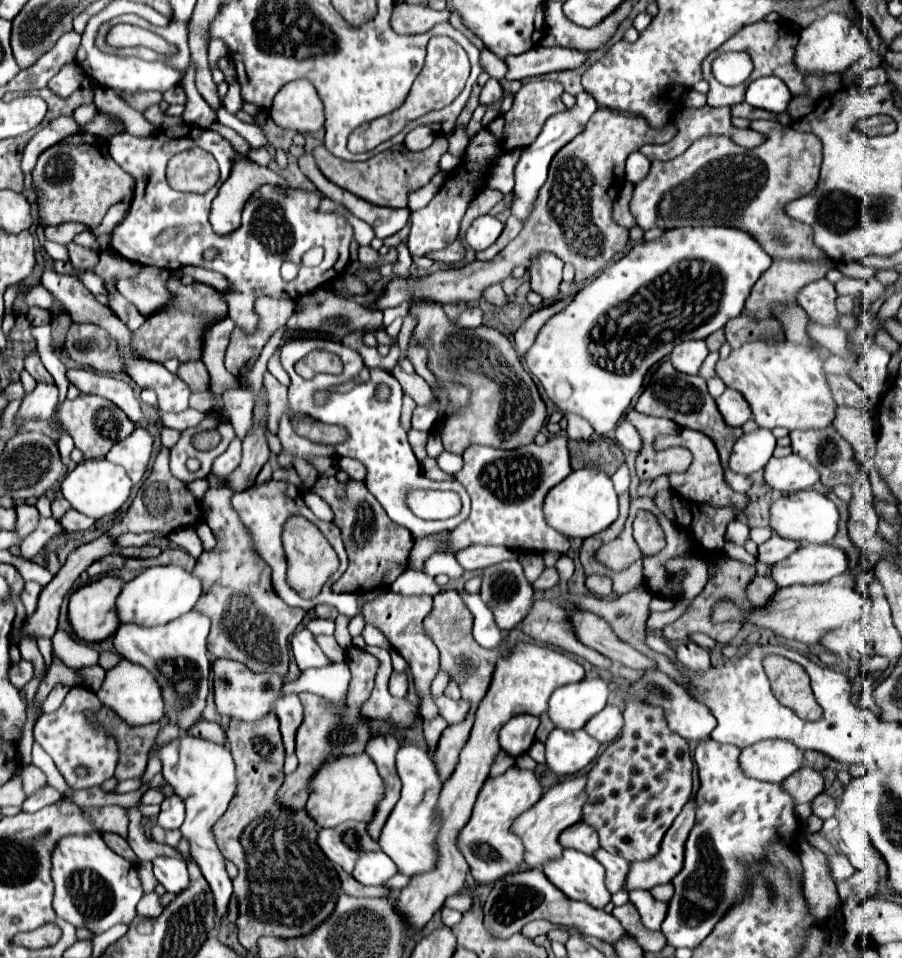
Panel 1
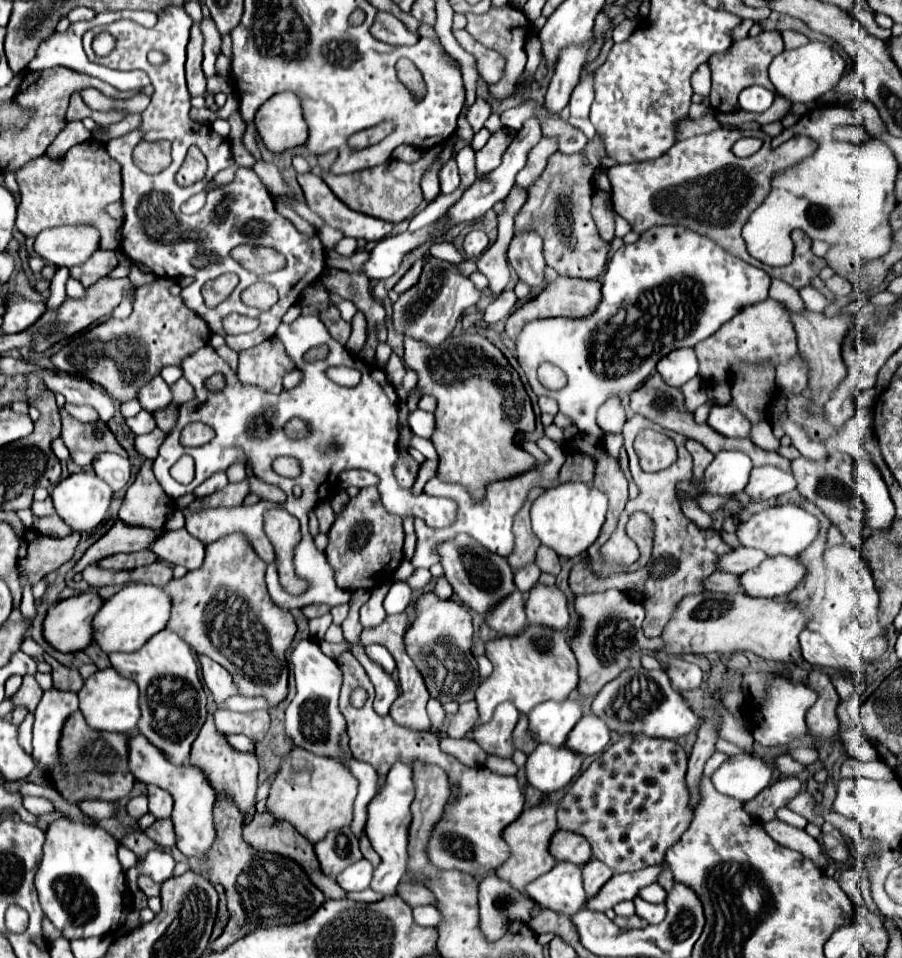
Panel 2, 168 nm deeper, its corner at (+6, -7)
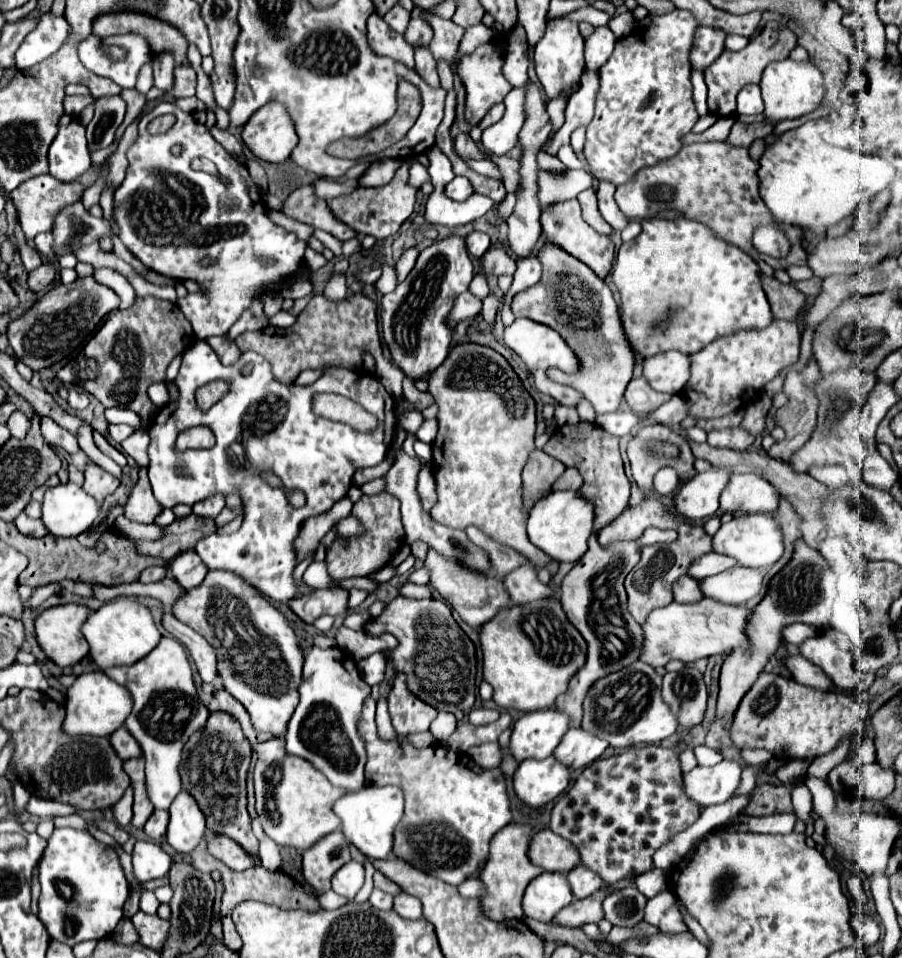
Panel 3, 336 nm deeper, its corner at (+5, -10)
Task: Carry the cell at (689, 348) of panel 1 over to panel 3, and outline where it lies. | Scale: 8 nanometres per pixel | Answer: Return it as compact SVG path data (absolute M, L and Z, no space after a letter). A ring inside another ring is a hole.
M669 350L643 360L643 376L657 392L679 394L689 380L689 356L677 350Z

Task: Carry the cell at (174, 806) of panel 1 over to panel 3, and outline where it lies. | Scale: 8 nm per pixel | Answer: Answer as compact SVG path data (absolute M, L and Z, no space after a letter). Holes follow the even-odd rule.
M167 636L149 652L131 666L119 666L105 670L109 678L125 686L133 698L133 710L125 720L125 728L139 742L145 756L145 774L147 774L147 792L155 808L167 810L175 796L181 792L179 780L179 762L181 750L187 738L205 726L209 710L197 698L197 690L191 676L191 666L185 654L185 648L175 638Z

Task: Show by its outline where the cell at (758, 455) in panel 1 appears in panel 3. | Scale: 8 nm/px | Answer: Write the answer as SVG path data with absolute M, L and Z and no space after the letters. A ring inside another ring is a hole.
M711 468L709 472L695 474L673 496L677 514L687 520L703 520L713 516L719 508L719 496L727 486L727 480L727 468Z

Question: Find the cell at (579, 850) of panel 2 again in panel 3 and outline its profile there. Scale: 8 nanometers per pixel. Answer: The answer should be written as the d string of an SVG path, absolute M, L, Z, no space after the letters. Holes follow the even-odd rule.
M543 828L533 836L533 842L529 842L529 860L545 872L567 874L579 864L579 854L569 840Z

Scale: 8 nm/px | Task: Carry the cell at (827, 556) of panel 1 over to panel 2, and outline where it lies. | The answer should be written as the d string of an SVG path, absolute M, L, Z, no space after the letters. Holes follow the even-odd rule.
M776 555L776 557L766 559L766 561L764 561L762 565L758 565L756 569L746 571L746 573L740 577L740 583L742 583L744 591L746 591L750 597L782 597L782 595L792 593L792 591L804 581L804 575L806 575L806 567L804 567L804 563L802 563L798 557Z

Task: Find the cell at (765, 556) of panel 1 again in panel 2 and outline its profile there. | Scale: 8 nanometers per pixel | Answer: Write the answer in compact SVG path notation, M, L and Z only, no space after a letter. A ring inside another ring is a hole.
M740 547L740 549L734 549L732 553L720 557L720 569L742 575L744 571L750 571L752 567L758 567L764 559L768 559L768 555L764 555L764 551Z

